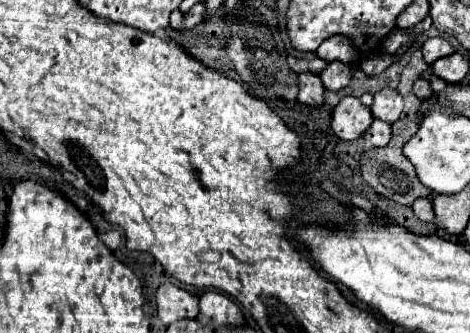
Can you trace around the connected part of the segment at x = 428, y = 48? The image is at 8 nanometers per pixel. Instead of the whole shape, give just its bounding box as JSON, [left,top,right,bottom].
[421,38,453,64]

